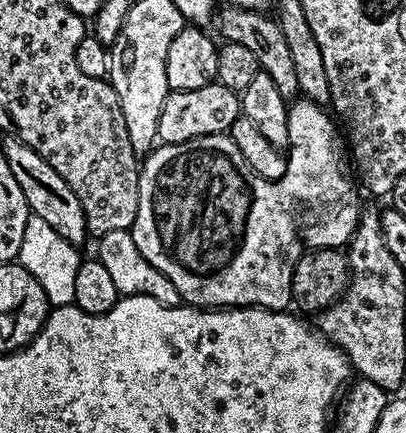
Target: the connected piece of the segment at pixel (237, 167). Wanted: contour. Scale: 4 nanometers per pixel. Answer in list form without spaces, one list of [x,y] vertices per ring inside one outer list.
[[[308,100],[292,103],[291,145],[287,150],[285,175],[274,182],[254,172],[228,133],[199,136],[183,144],[158,145],[139,166],[139,208],[131,231],[135,245],[150,264],[155,264],[175,284],[182,303],[198,308],[288,311],[293,300],[291,280],[295,264],[303,253],[301,241],[306,238],[317,248],[341,248],[357,231],[363,206],[357,203],[359,186],[351,169],[350,155],[341,154],[346,146],[330,111]]]

